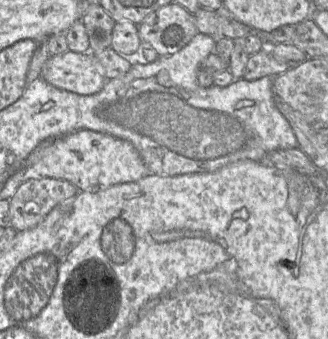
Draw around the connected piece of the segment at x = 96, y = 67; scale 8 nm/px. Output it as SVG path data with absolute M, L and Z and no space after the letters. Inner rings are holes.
M48 38L34 40L36 41L36 49L28 67L27 84L40 77L56 88L80 95L92 95L104 87L108 80L105 78L102 65L93 53L76 53L68 50L63 54L51 57L48 51Z

